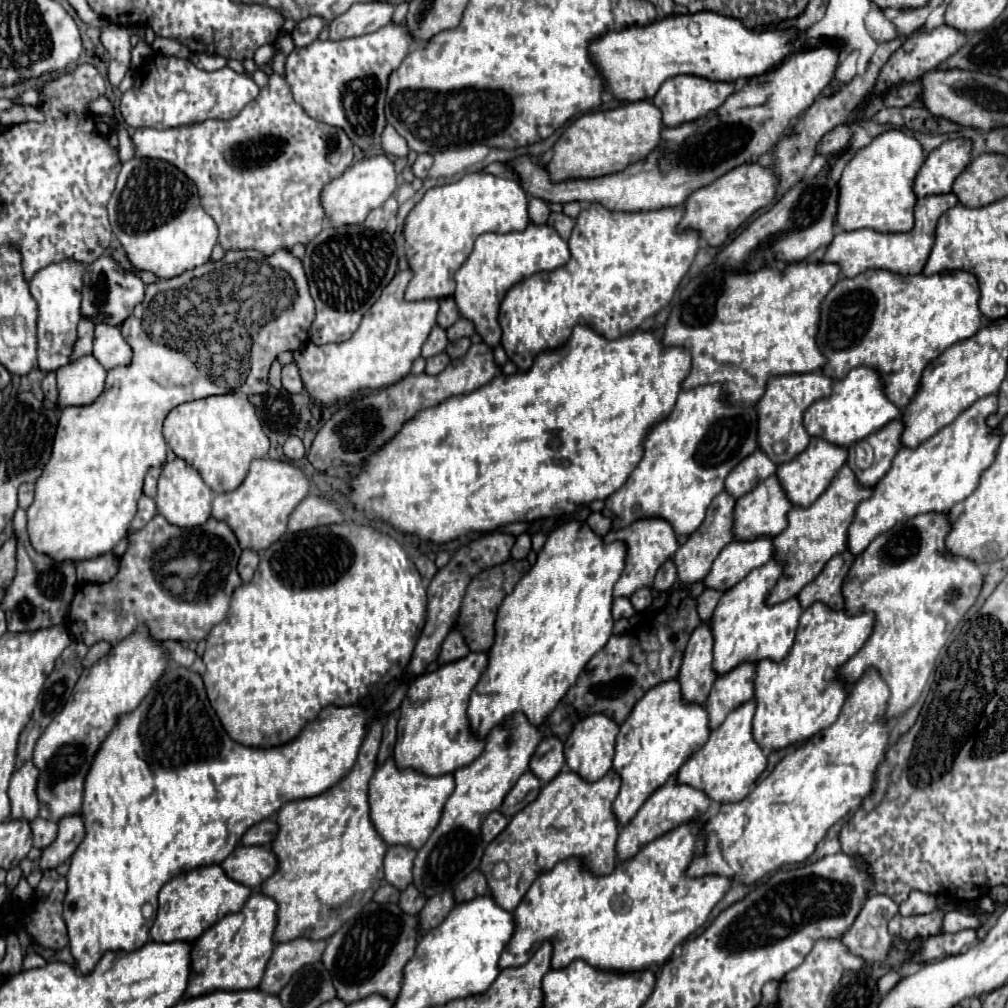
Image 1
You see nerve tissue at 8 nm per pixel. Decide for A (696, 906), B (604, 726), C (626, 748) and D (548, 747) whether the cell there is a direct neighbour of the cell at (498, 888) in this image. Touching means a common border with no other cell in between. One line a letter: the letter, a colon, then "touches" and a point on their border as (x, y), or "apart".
A: touches (553, 867)
B: touches (587, 779)
C: touches (616, 796)
D: touches (554, 776)

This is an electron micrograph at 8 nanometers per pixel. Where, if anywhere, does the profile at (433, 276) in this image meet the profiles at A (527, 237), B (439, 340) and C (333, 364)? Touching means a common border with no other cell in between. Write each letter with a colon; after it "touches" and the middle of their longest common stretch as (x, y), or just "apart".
A: touches (472, 248)
B: apart
C: touches (415, 300)

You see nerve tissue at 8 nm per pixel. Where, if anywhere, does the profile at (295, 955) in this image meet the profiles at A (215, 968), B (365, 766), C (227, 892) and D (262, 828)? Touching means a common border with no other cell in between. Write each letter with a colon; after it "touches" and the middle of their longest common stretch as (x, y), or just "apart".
A: touches (266, 966)
B: touches (300, 937)
C: apart
D: apart

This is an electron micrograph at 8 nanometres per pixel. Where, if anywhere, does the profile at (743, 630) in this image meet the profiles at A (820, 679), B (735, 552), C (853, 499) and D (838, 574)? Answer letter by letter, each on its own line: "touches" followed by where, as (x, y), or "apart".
A: touches (791, 645)
B: touches (747, 574)
C: touches (775, 585)
D: touches (799, 603)

